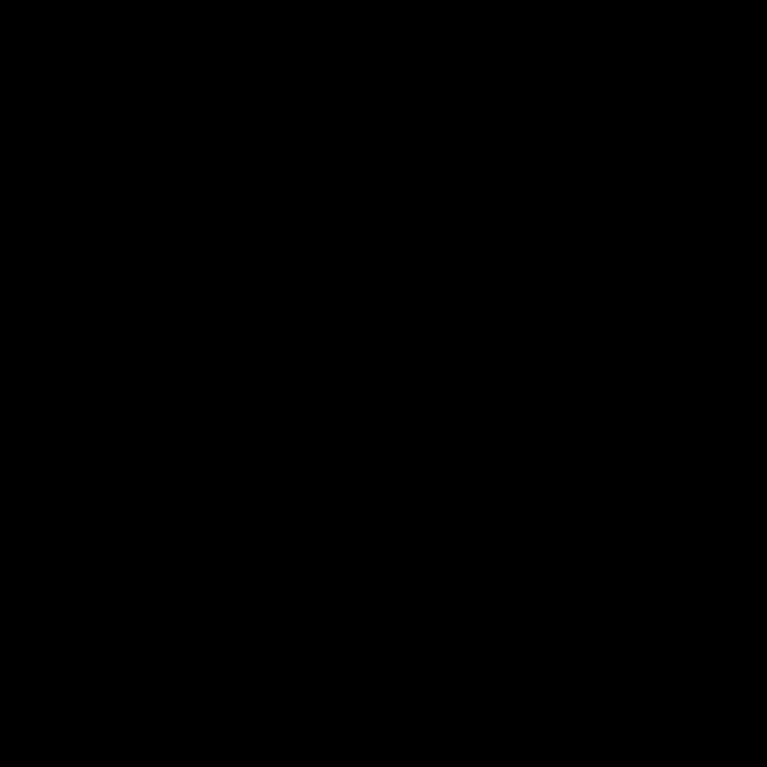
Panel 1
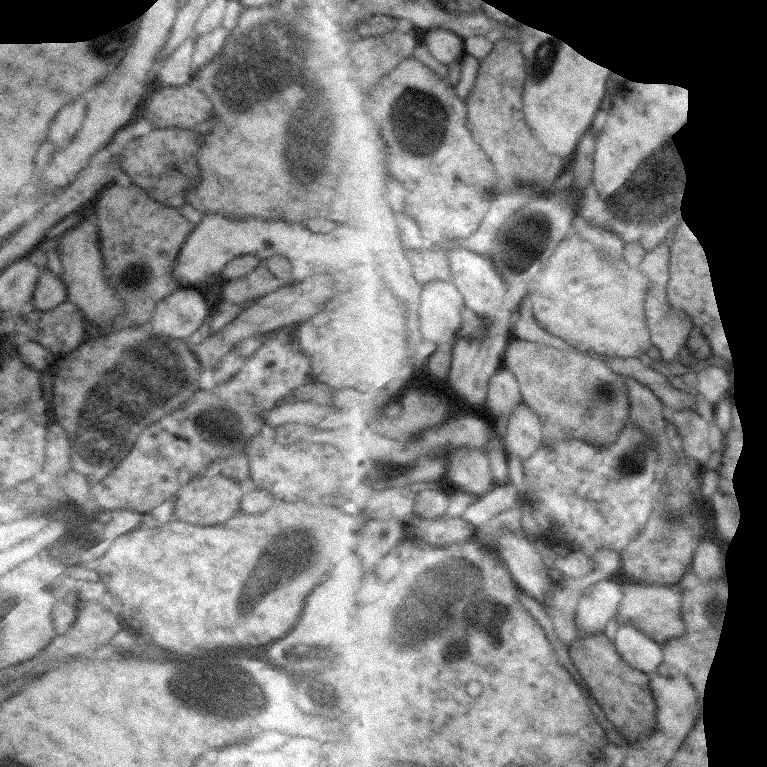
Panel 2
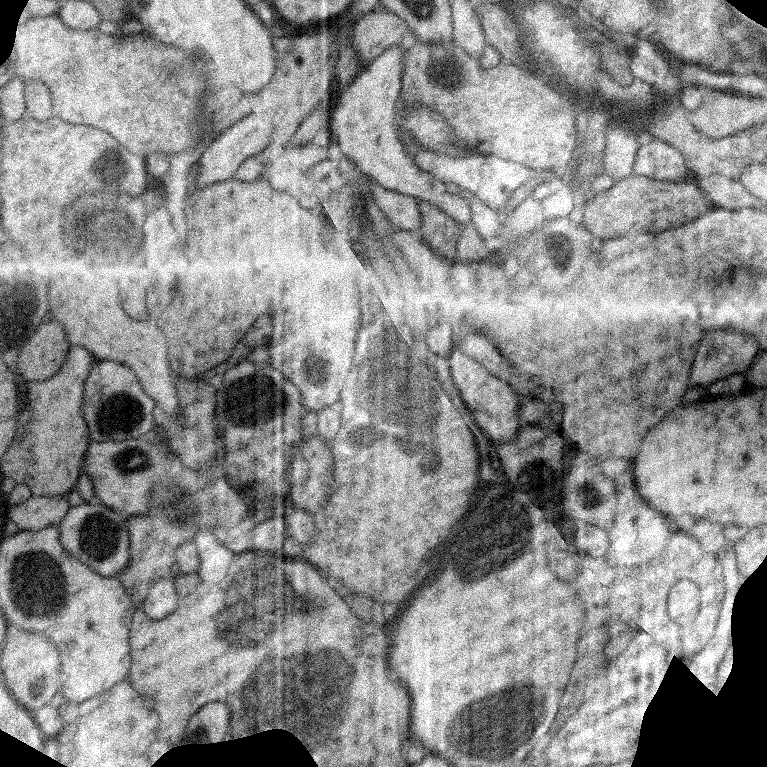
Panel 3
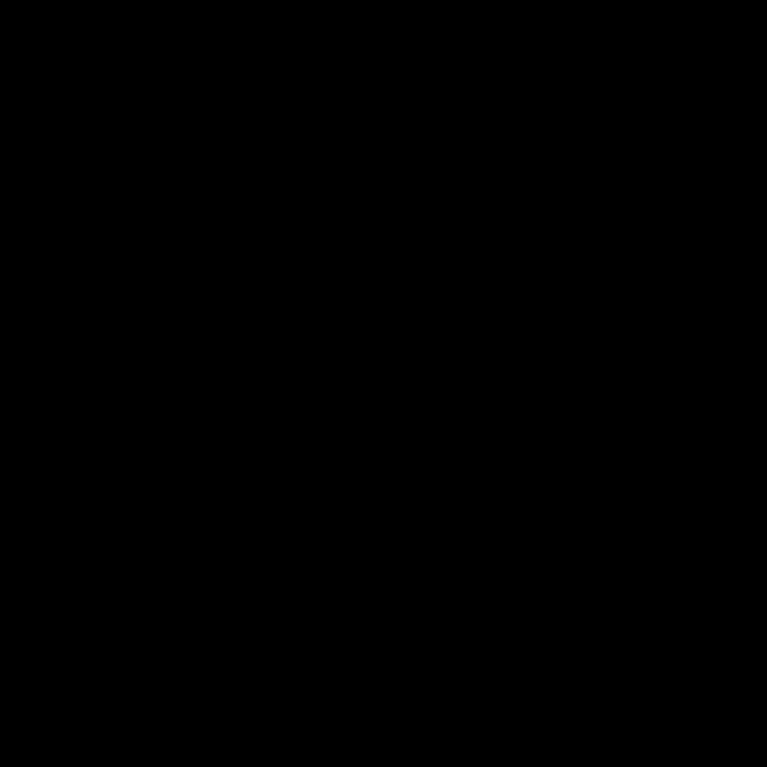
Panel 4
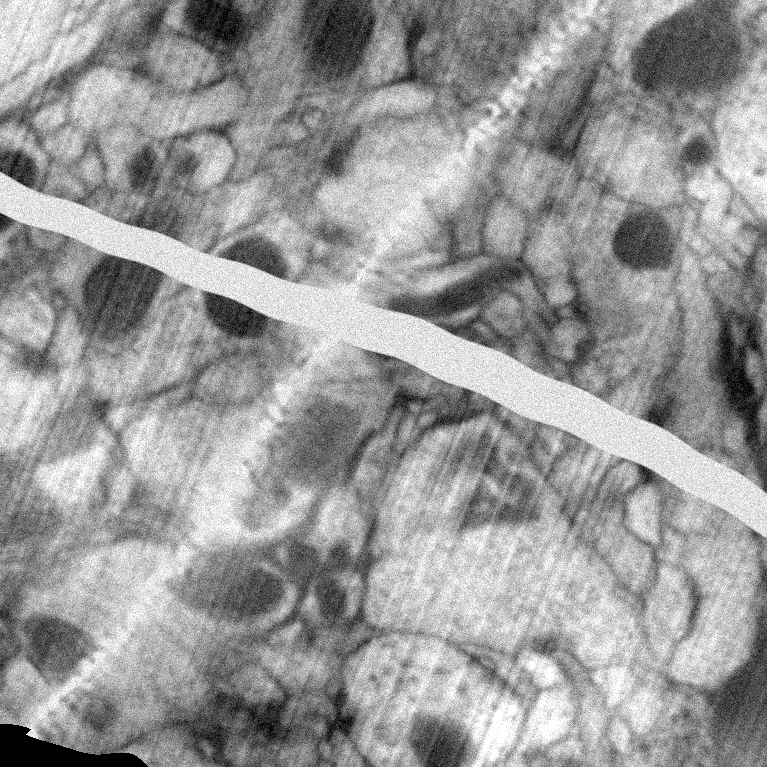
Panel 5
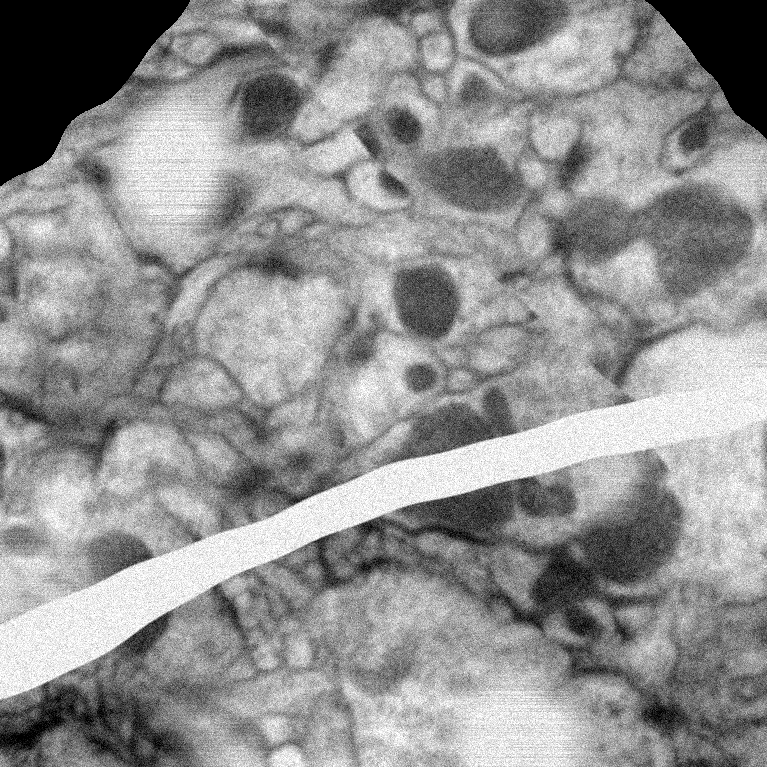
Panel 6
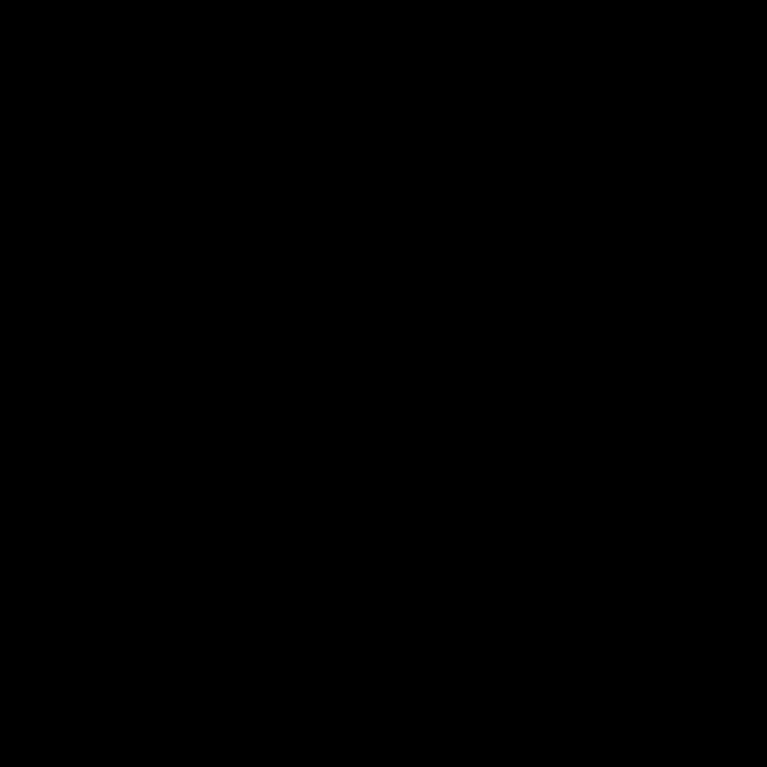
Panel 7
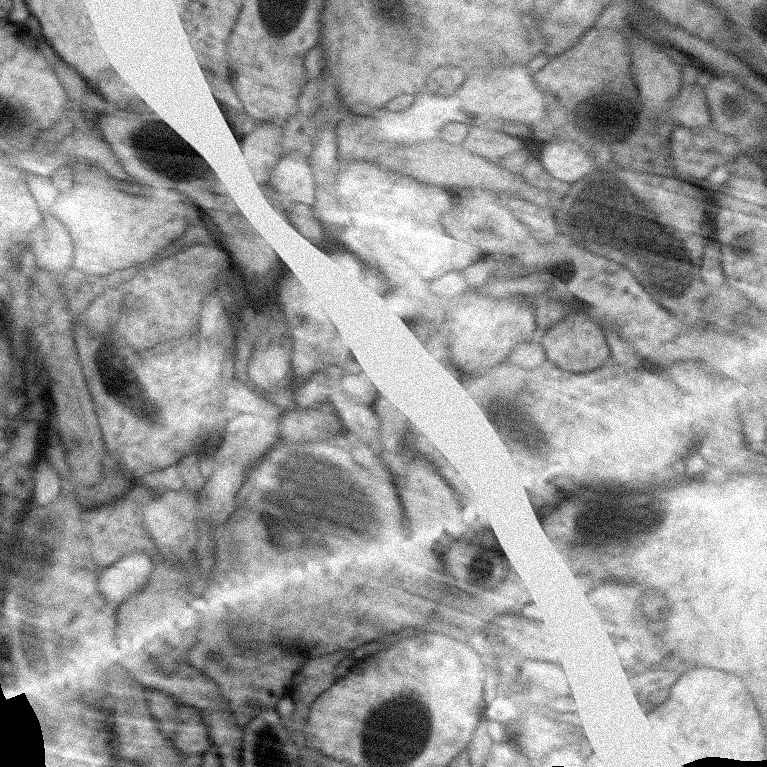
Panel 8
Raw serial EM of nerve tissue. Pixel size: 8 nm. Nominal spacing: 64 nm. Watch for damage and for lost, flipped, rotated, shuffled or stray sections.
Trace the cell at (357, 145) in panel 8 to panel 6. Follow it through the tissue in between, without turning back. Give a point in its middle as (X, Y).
(401, 237)

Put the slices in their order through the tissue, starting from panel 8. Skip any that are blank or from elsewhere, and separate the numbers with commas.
8, 2, 5, 6, 3

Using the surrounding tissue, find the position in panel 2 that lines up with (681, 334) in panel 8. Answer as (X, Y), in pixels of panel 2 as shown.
(93, 503)

